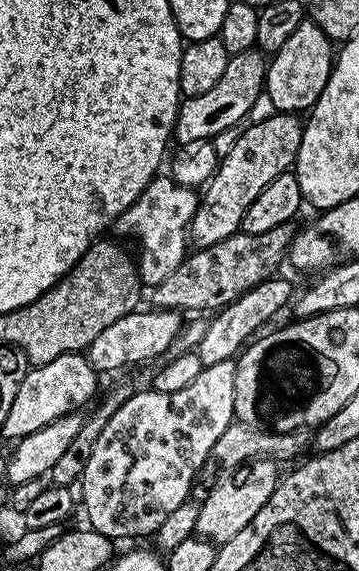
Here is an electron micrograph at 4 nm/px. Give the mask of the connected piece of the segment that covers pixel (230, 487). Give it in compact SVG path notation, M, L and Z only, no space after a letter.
M249 461L240 469L232 469L207 493L207 498L199 505L199 514L195 524L195 533L206 537L208 541L222 543L233 539L237 531L249 527L253 515L265 507L265 503L273 495L275 486L281 480L280 466L274 461Z

